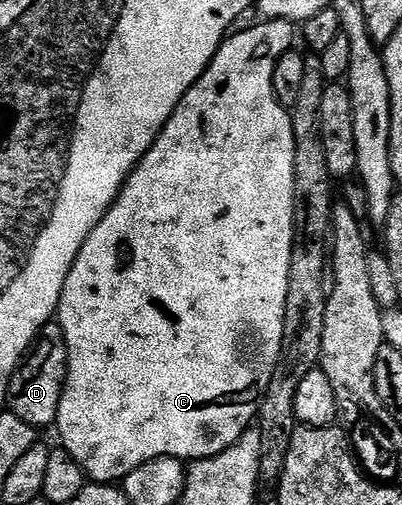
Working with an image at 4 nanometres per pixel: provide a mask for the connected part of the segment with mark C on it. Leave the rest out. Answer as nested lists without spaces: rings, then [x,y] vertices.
[[[265,19],[265,20],[264,20],[264,21],[260,21],[260,22],[261,22],[261,23],[257,23],[257,24],[255,24],[255,25],[254,25],[254,27],[249,27],[249,28],[247,28],[247,29],[246,29],[246,31],[241,31],[241,32],[239,32],[239,33],[238,33],[238,35],[236,35],[236,33],[233,33],[233,34],[230,34],[230,35],[229,35],[229,36],[228,36],[228,38],[226,38],[226,40],[225,40],[225,42],[224,42],[224,43],[222,43],[222,45],[221,45],[221,48],[219,48],[219,50],[217,50],[217,52],[216,52],[216,53],[215,53],[215,57],[214,57],[214,58],[213,58],[213,59],[212,59],[212,60],[211,60],[211,62],[210,62],[210,63],[209,63],[209,67],[208,67],[208,68],[206,68],[206,70],[205,70],[205,72],[204,72],[204,73],[203,73],[203,74],[202,74],[202,75],[201,75],[201,76],[200,76],[200,77],[199,77],[199,79],[198,79],[198,81],[197,81],[197,83],[196,83],[196,85],[194,85],[194,87],[193,87],[193,88],[192,88],[192,89],[190,89],[190,91],[188,91],[188,92],[187,92],[187,93],[186,93],[186,94],[185,94],[185,96],[183,96],[183,98],[182,98],[182,99],[181,99],[181,103],[180,103],[180,104],[178,104],[178,106],[177,106],[177,108],[176,108],[176,109],[174,109],[174,110],[173,110],[173,115],[172,115],[172,116],[170,116],[170,118],[169,118],[169,119],[168,119],[168,121],[167,121],[167,122],[166,122],[166,123],[165,123],[165,125],[164,125],[164,127],[162,127],[162,128],[161,128],[161,132],[160,132],[160,133],[159,133],[159,134],[158,134],[158,135],[157,135],[157,139],[156,139],[156,140],[154,140],[154,142],[153,142],[153,143],[152,143],[152,144],[151,144],[151,146],[149,146],[149,152],[147,152],[147,153],[146,153],[146,155],[142,155],[142,157],[141,157],[141,162],[140,162],[140,163],[138,163],[138,164],[137,164],[137,166],[136,166],[136,167],[134,167],[134,168],[133,168],[133,170],[132,170],[132,171],[130,171],[130,172],[129,172],[129,174],[128,174],[128,176],[127,176],[127,178],[126,178],[126,180],[125,180],[125,183],[124,183],[124,185],[122,185],[122,187],[121,187],[121,192],[120,192],[120,193],[118,193],[118,194],[117,194],[117,197],[116,197],[116,199],[114,199],[114,200],[113,200],[113,204],[112,204],[112,205],[111,205],[111,206],[109,206],[109,210],[108,210],[108,211],[106,211],[106,212],[105,212],[105,215],[104,215],[104,216],[103,216],[103,217],[102,217],[102,218],[101,218],[101,219],[100,219],[100,221],[99,221],[99,222],[97,222],[97,224],[96,224],[96,225],[95,225],[95,229],[94,229],[94,230],[93,230],[93,231],[92,231],[92,233],[91,233],[91,234],[89,234],[89,236],[88,236],[88,237],[86,237],[86,239],[85,239],[85,243],[84,243],[84,244],[83,244],[83,246],[82,246],[82,247],[81,247],[81,248],[80,248],[80,249],[79,249],[79,253],[78,253],[78,254],[77,254],[77,256],[76,256],[76,257],[75,257],[75,261],[74,261],[74,262],[73,262],[73,264],[72,264],[72,265],[71,265],[71,269],[70,269],[70,270],[69,270],[69,272],[68,272],[68,273],[67,273],[67,281],[66,281],[66,282],[65,282],[65,284],[64,284],[64,285],[63,285],[63,289],[62,289],[62,290],[61,290],[61,304],[59,304],[59,306],[57,306],[57,310],[56,310],[56,312],[55,312],[55,315],[56,315],[56,318],[57,318],[57,319],[58,319],[58,320],[59,320],[59,319],[60,319],[60,318],[61,318],[61,331],[62,331],[62,333],[63,333],[63,334],[65,334],[65,343],[64,343],[64,339],[63,339],[63,347],[64,347],[64,350],[65,350],[65,351],[66,351],[66,352],[67,352],[67,374],[66,374],[66,377],[65,377],[65,391],[64,391],[64,393],[63,393],[63,394],[62,394],[62,395],[61,395],[61,400],[60,400],[60,401],[59,401],[59,409],[58,409],[58,410],[57,410],[57,422],[56,422],[56,424],[55,424],[55,431],[58,431],[58,433],[59,433],[59,434],[61,434],[61,443],[60,443],[60,446],[61,446],[61,447],[62,447],[62,448],[64,448],[64,450],[66,450],[66,451],[68,451],[68,452],[69,452],[69,456],[71,456],[71,457],[72,457],[72,458],[73,458],[73,460],[74,460],[74,462],[76,462],[76,463],[77,463],[77,464],[78,464],[78,466],[80,466],[80,467],[81,467],[81,470],[82,470],[82,471],[84,471],[84,472],[85,472],[85,474],[86,474],[86,476],[88,476],[88,478],[89,478],[89,479],[90,479],[90,480],[92,480],[92,482],[93,482],[93,483],[104,483],[104,484],[106,484],[106,485],[117,485],[117,484],[120,484],[120,483],[121,483],[121,482],[122,482],[122,481],[124,481],[124,480],[125,480],[125,479],[126,479],[126,478],[127,478],[127,477],[128,477],[128,476],[129,476],[129,474],[131,474],[131,472],[132,472],[132,471],[134,471],[134,470],[135,470],[135,469],[139,469],[139,465],[143,465],[143,464],[144,464],[144,463],[146,463],[146,462],[147,462],[147,461],[151,461],[151,460],[152,460],[152,459],[179,459],[179,460],[182,460],[182,461],[196,461],[196,460],[199,460],[199,459],[213,459],[213,458],[214,458],[214,457],[216,457],[216,455],[218,455],[218,454],[219,454],[219,453],[223,453],[223,452],[224,452],[224,451],[225,451],[225,450],[227,450],[227,449],[228,449],[228,448],[229,448],[229,447],[230,447],[230,446],[231,446],[231,445],[235,445],[235,444],[236,444],[236,443],[238,443],[238,441],[239,441],[239,440],[241,440],[241,435],[242,435],[242,434],[243,434],[243,433],[244,433],[244,431],[245,431],[245,430],[247,430],[247,428],[248,428],[248,427],[249,427],[249,426],[250,426],[250,424],[252,424],[252,423],[249,423],[249,422],[251,422],[251,421],[252,421],[252,419],[254,419],[254,420],[256,420],[256,419],[257,419],[257,418],[258,418],[258,415],[259,415],[259,407],[258,407],[258,404],[260,404],[260,402],[261,402],[261,400],[262,400],[262,398],[263,398],[263,396],[264,396],[264,393],[265,393],[265,388],[266,388],[266,386],[267,386],[267,384],[268,384],[268,382],[269,382],[269,380],[270,380],[270,379],[272,379],[272,377],[273,377],[273,368],[274,368],[274,366],[275,366],[275,356],[276,356],[276,355],[277,355],[277,354],[278,354],[278,351],[279,351],[279,348],[280,348],[280,346],[281,346],[281,338],[282,338],[282,337],[283,337],[283,329],[284,329],[284,328],[285,328],[285,294],[286,294],[286,293],[287,293],[287,289],[288,289],[288,288],[289,288],[289,270],[290,270],[290,269],[291,269],[291,249],[292,249],[292,248],[293,248],[293,233],[294,233],[294,222],[293,222],[293,181],[294,181],[294,179],[293,179],[293,151],[294,151],[294,147],[295,147],[295,137],[294,137],[294,136],[293,136],[293,133],[292,133],[292,129],[291,129],[291,127],[290,127],[290,126],[289,126],[289,125],[283,125],[283,127],[280,127],[280,125],[279,125],[279,124],[277,124],[277,123],[273,123],[273,114],[275,114],[275,113],[276,113],[276,111],[279,111],[279,104],[278,104],[278,101],[277,101],[277,97],[276,97],[276,95],[274,95],[274,94],[273,94],[273,70],[274,70],[274,69],[276,69],[276,68],[277,68],[277,62],[279,62],[279,60],[281,60],[281,56],[282,56],[282,55],[284,55],[284,54],[285,54],[285,52],[286,52],[286,51],[288,51],[288,50],[290,50],[290,48],[292,48],[292,47],[293,47],[293,46],[294,46],[294,43],[295,43],[295,27],[294,27],[294,24],[292,24],[292,23],[290,23],[290,22],[289,22],[289,20],[288,20],[288,19]]]

